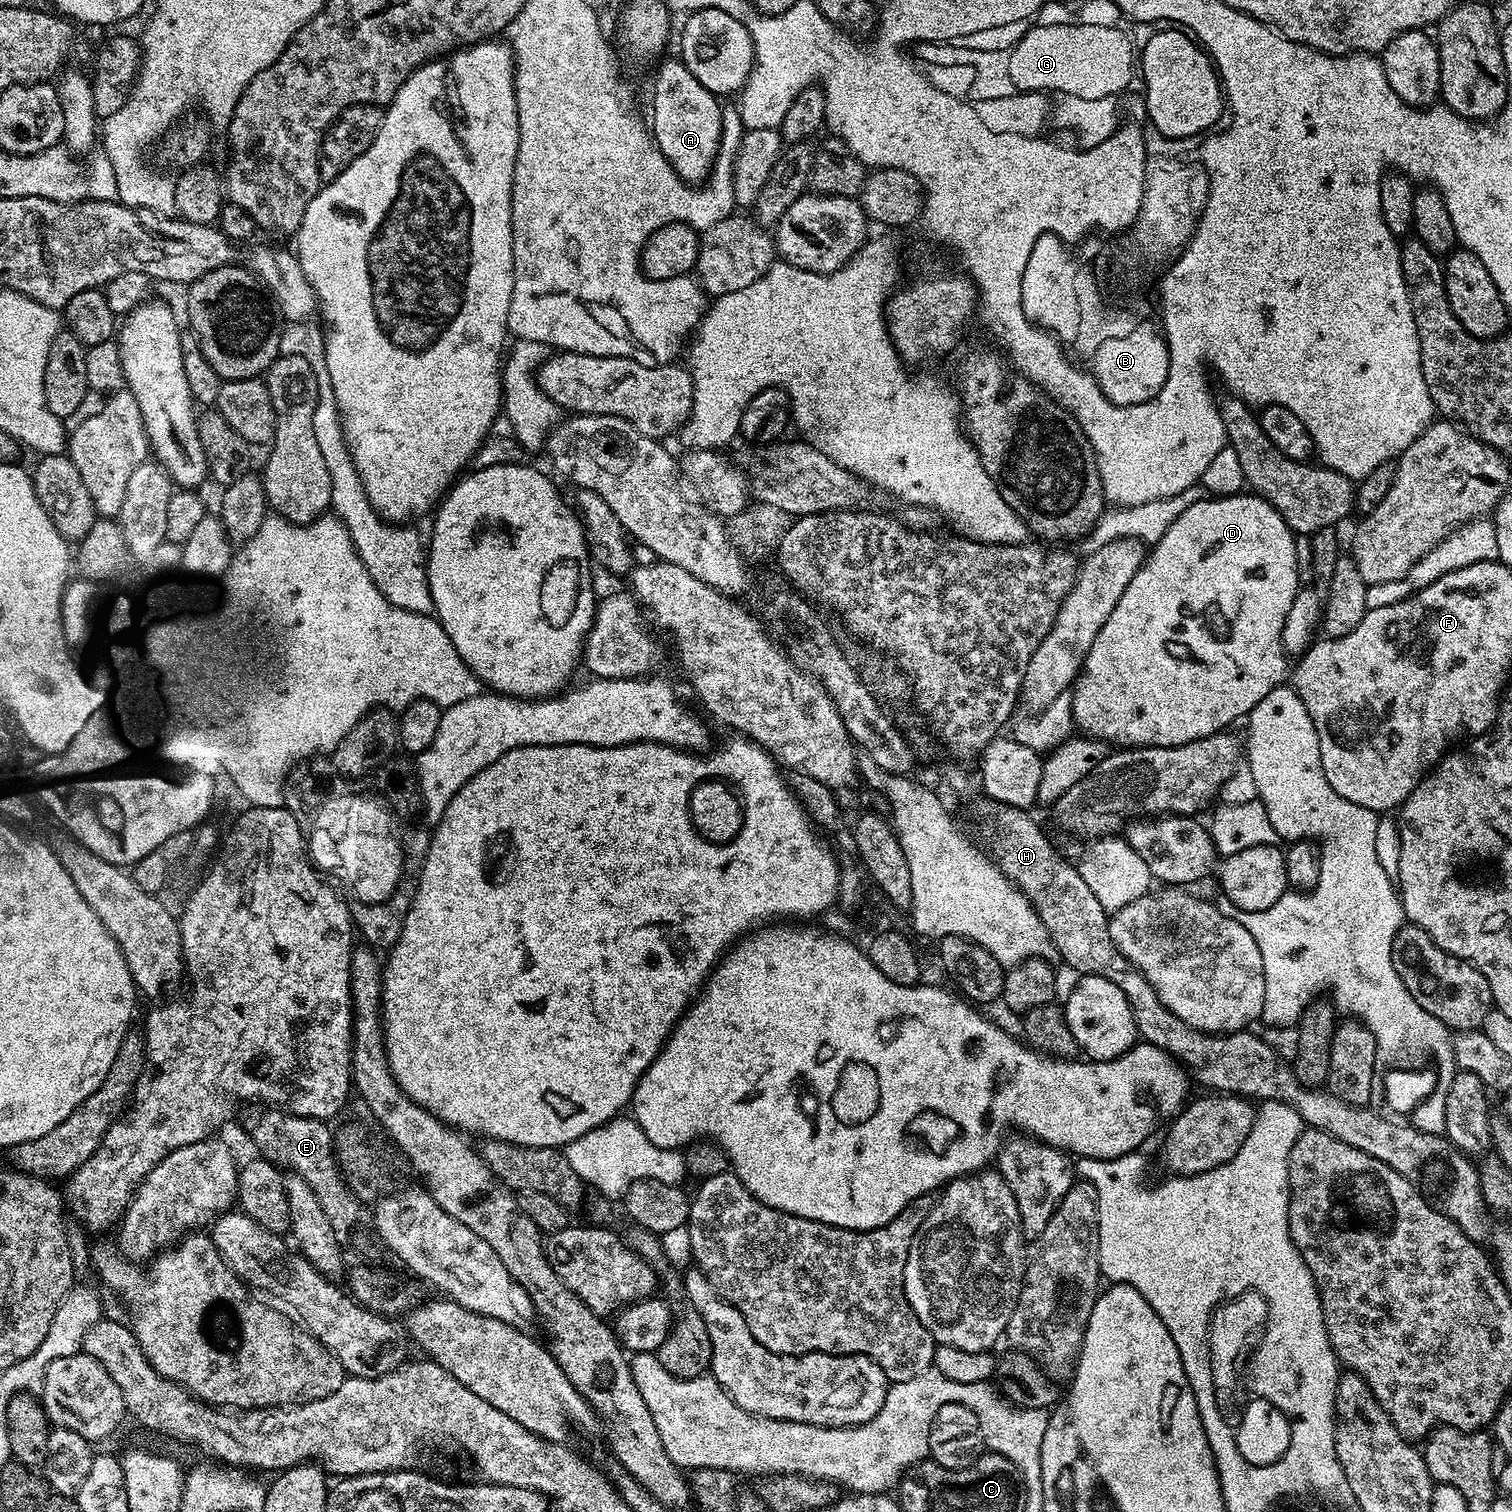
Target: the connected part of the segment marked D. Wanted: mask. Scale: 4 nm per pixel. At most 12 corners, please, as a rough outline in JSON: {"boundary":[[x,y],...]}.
{"boundary":[[1255,494],[1174,518],[1071,689],[1177,748],[1285,683],[1296,536]]}

